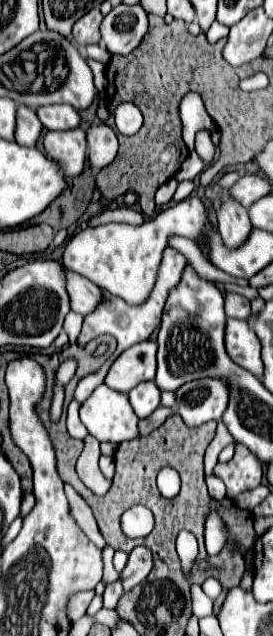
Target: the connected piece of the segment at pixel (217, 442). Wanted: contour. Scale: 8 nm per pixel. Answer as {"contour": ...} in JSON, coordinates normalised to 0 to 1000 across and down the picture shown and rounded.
{"contour":[[[802,662],[795,684],[788,684],[751,711],[751,747],[766,747],[766,737],[780,737],[780,734],[788,734],[788,728],[795,728],[795,715],[802,715],[802,712],[810,712],[810,709],[817,709],[832,700],[846,700],[846,697],[861,697],[861,690],[846,687],[846,681],[832,681],[832,671],[817,668],[817,662]]]}

